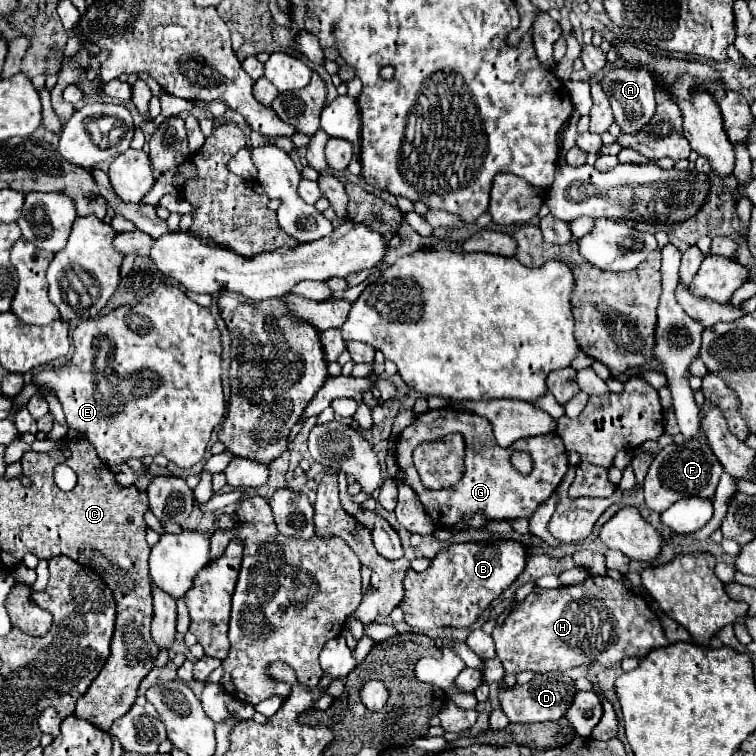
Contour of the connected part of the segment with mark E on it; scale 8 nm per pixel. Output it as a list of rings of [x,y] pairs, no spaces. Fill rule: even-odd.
[[[172,284],[158,286],[150,296],[120,306],[106,316],[82,320],[74,332],[72,358],[52,370],[42,370],[33,383],[48,386],[60,400],[70,432],[84,434],[96,448],[98,458],[108,464],[124,464],[128,458],[144,458],[162,454],[180,468],[190,468],[206,452],[212,430],[226,414],[224,392],[220,382],[222,340],[220,330],[208,308],[192,302],[184,290]],[[112,368],[112,394],[98,392],[104,372]]]

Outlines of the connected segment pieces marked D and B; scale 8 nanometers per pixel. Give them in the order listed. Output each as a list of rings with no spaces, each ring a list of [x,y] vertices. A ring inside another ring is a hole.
[[[548,672],[548,674],[536,676],[528,684],[516,684],[514,688],[500,692],[500,706],[504,714],[510,718],[510,722],[514,724],[548,722],[548,720],[558,720],[570,708],[574,696],[576,696],[576,684],[570,676],[564,676],[560,672]]]
[[[516,540],[488,544],[466,542],[442,550],[424,572],[408,570],[404,578],[406,596],[400,602],[404,620],[412,628],[470,628],[490,602],[508,588],[526,566],[526,546]]]

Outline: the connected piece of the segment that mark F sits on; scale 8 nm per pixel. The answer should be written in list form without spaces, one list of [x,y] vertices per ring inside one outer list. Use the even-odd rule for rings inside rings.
[[[684,440],[682,444],[670,444],[656,454],[648,470],[648,476],[644,480],[646,504],[652,512],[664,512],[680,498],[688,498],[688,496],[712,498],[722,472],[724,468],[716,460],[716,456],[712,456],[712,450],[708,448],[708,444],[702,444],[696,440],[690,440],[690,442]]]

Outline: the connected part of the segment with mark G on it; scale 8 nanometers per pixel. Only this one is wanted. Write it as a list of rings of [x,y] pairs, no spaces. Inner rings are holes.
[[[452,408],[428,410],[418,414],[414,422],[398,436],[396,444],[396,462],[404,474],[404,482],[418,494],[426,514],[432,518],[436,528],[452,528],[464,522],[472,514],[482,514],[488,520],[516,520],[516,518],[530,518],[536,508],[550,498],[550,494],[562,482],[568,470],[568,454],[566,448],[556,434],[524,438],[514,442],[510,448],[502,448],[496,444],[492,436],[492,426],[484,416],[472,412],[454,412]],[[460,432],[466,440],[466,456],[464,456],[464,474],[460,482],[452,488],[442,490],[428,490],[420,484],[420,476],[416,476],[416,468],[412,464],[412,452],[422,442],[442,440],[446,434]],[[516,452],[528,452],[532,458],[532,472],[522,476],[510,462],[510,456]]]

